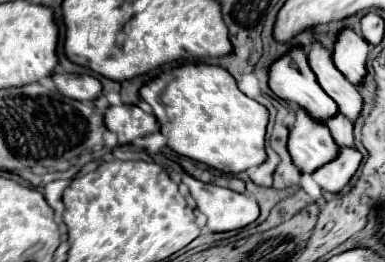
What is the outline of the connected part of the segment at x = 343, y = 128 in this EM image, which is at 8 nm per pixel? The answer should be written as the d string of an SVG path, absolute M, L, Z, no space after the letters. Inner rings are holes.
M338 111L334 117L326 119L326 125L328 125L332 137L334 137L338 143L354 147L354 141L352 141L352 123L350 123L348 117L344 117L344 115Z

